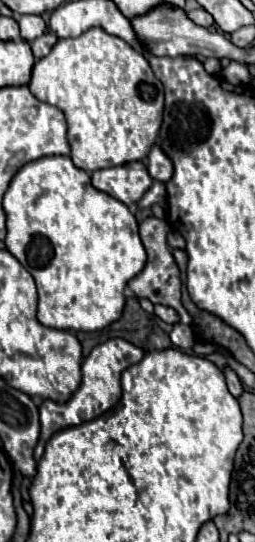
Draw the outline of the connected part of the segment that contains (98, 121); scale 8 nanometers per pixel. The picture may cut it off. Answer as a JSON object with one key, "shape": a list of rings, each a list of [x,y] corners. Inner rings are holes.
{"shape":[[[90,28],[78,38],[60,38],[50,54],[34,64],[28,86],[40,102],[48,102],[64,112],[68,122],[68,140],[72,146],[70,158],[86,172],[142,160],[148,156],[158,138],[164,110],[162,82],[154,76],[148,60],[140,52],[136,52],[122,38],[104,32],[102,28]]]}

